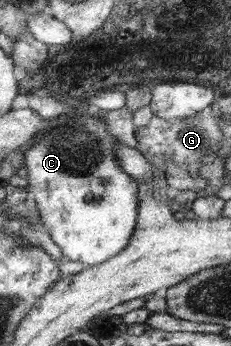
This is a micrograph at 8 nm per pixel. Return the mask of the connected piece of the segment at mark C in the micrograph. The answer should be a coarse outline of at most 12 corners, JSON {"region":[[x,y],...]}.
{"region":[[89,109],[27,149],[28,192],[69,260],[130,244],[139,186]]}

